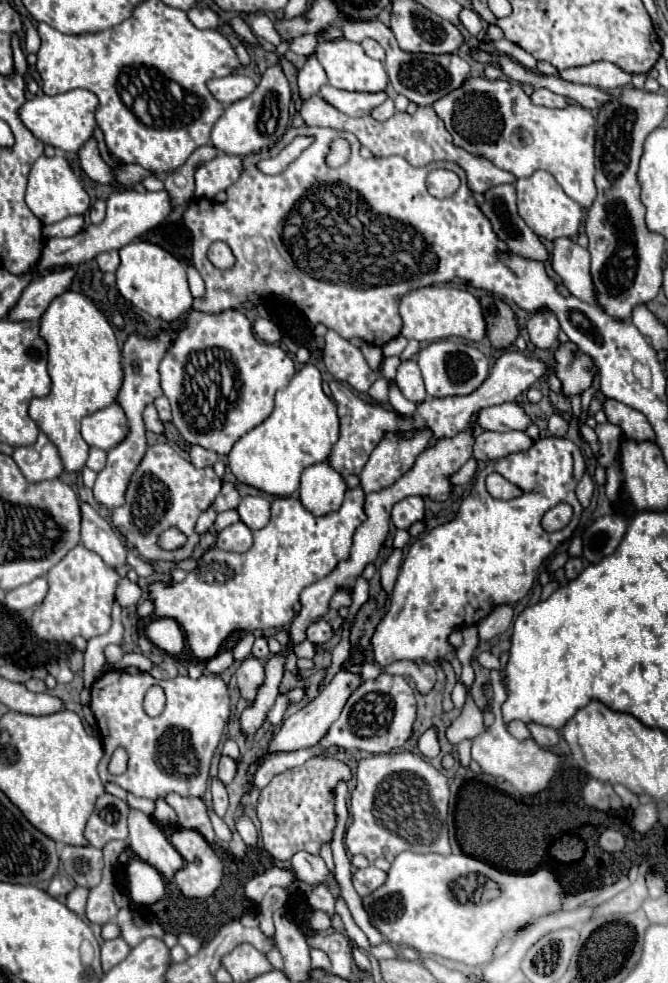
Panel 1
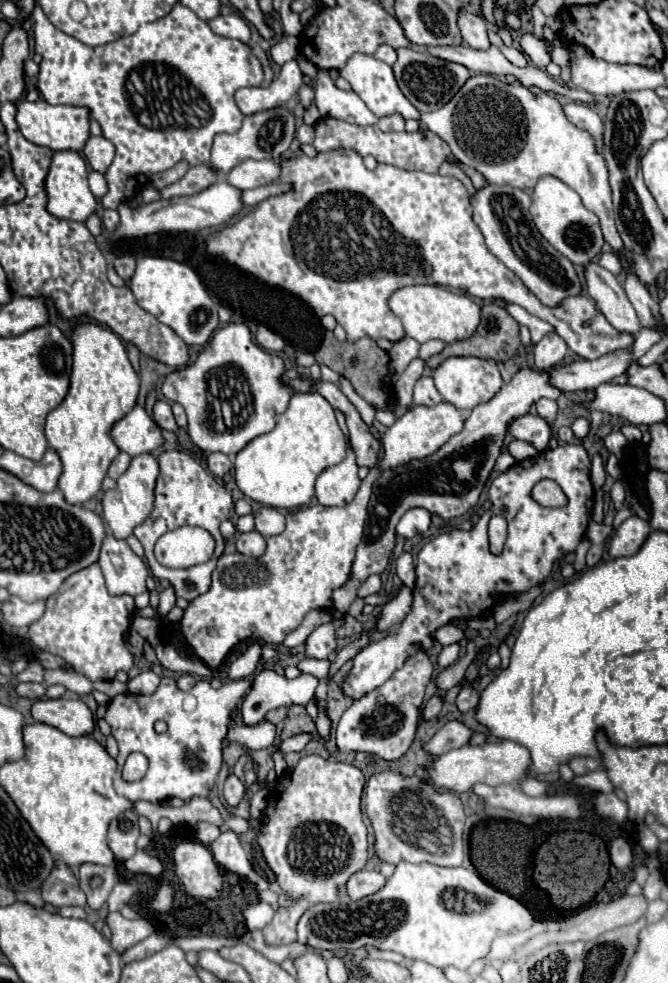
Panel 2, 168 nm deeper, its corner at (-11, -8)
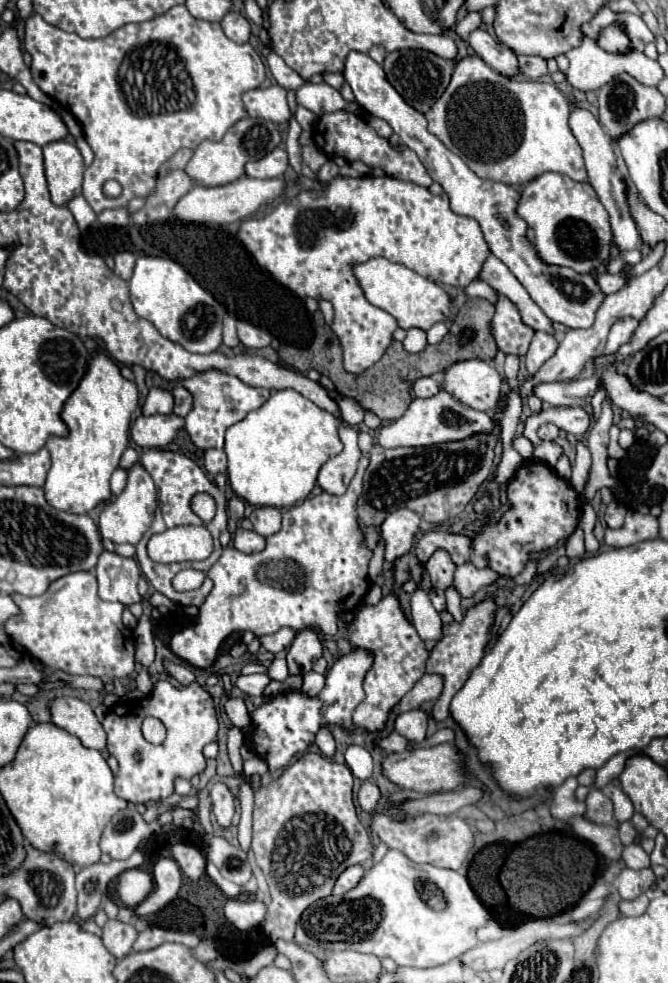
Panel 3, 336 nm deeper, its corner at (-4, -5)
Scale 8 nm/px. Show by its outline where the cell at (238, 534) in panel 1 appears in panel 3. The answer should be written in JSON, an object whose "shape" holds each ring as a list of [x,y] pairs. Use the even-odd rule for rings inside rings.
{"shape":[[[239,528],[233,536],[233,544],[237,550],[245,552],[245,554],[251,554],[251,552],[261,552],[265,548],[265,538],[259,536],[257,532],[253,530],[243,530]]]}

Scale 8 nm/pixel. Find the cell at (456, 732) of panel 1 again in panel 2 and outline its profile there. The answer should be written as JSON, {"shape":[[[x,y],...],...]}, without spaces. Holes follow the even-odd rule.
{"shape":[[[448,721],[424,747],[432,755],[444,755],[450,749],[468,745],[472,735],[474,735],[474,731],[468,729],[464,723],[460,723],[460,721]]]}

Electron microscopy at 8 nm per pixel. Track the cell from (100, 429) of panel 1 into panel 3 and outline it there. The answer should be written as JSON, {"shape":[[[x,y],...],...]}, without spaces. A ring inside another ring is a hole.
{"shape":[[[175,414],[139,416],[131,426],[131,438],[141,448],[163,448],[175,438],[183,424],[185,420]]]}

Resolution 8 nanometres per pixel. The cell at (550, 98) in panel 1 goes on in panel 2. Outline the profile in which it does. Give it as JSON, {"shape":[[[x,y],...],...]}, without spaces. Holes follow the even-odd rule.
{"shape":[[[566,103],[562,105],[564,107],[564,115],[576,125],[576,127],[582,127],[586,129],[590,135],[594,135],[596,141],[596,147],[598,151],[602,151],[602,119],[596,115],[594,109],[590,109],[588,105],[582,105],[582,103]]]}

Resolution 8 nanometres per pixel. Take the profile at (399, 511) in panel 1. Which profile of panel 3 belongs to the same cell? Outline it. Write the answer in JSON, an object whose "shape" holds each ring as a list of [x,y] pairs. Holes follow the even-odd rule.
{"shape":[[[401,508],[391,512],[381,524],[381,538],[385,540],[385,562],[393,564],[411,552],[415,534],[419,530],[419,516],[413,510]]]}

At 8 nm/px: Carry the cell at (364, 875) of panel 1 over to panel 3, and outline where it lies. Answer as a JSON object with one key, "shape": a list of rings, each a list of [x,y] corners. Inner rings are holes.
{"shape":[[[349,866],[349,868],[345,868],[345,872],[335,882],[333,894],[345,894],[345,892],[349,892],[351,888],[357,886],[357,882],[363,878],[363,874],[365,874],[365,870],[361,866]]]}

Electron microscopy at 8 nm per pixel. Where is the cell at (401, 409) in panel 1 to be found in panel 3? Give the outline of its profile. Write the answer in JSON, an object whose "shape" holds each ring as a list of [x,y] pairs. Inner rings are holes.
{"shape":[[[441,390],[439,394],[431,396],[431,398],[415,398],[411,402],[411,406],[407,408],[407,412],[391,422],[385,424],[379,434],[377,434],[377,442],[383,448],[399,448],[399,446],[431,446],[431,444],[441,444],[441,442],[453,442],[453,440],[465,440],[469,436],[475,434],[489,434],[495,430],[493,418],[485,412],[473,410],[465,404],[461,404],[459,400],[455,400],[449,392]]]}

